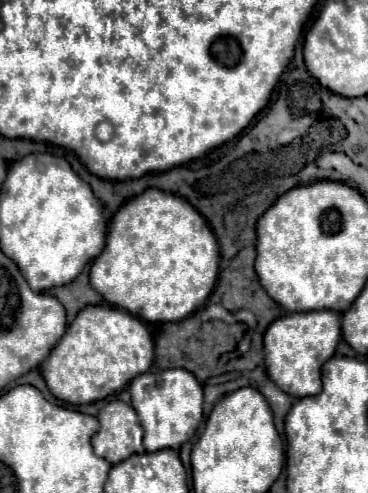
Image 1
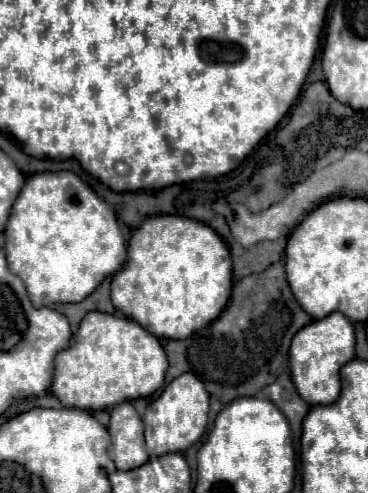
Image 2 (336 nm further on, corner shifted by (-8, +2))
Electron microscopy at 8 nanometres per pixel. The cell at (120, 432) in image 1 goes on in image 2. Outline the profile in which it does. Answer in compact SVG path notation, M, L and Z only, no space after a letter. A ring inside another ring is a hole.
M132 402L116 404L110 410L110 458L118 470L132 470L148 460L144 444L144 424Z

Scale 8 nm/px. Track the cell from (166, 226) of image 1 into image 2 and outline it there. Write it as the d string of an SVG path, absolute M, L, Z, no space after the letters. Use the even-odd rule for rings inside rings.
M176 214L150 216L134 230L126 264L110 282L114 306L150 334L168 340L188 338L218 318L230 290L232 260L226 242L208 224Z

